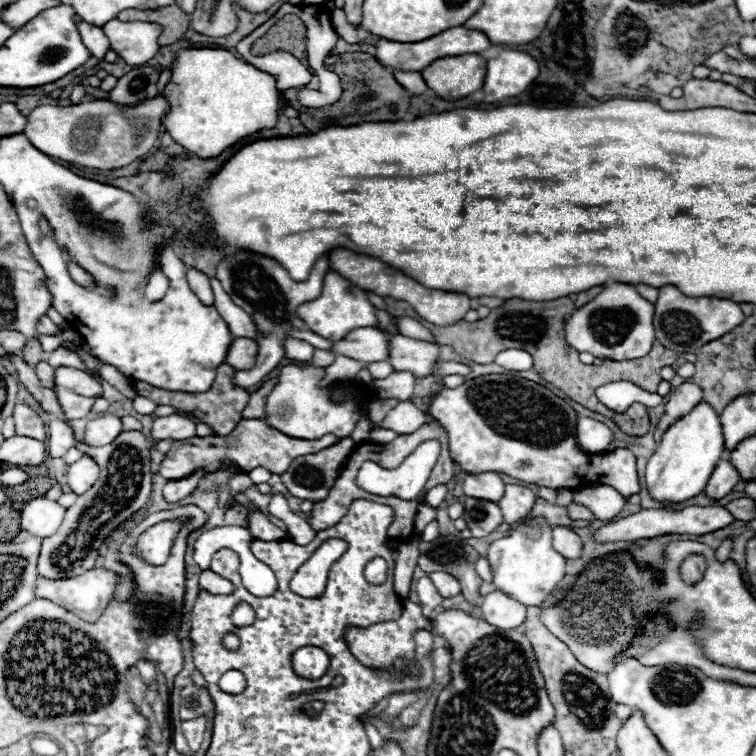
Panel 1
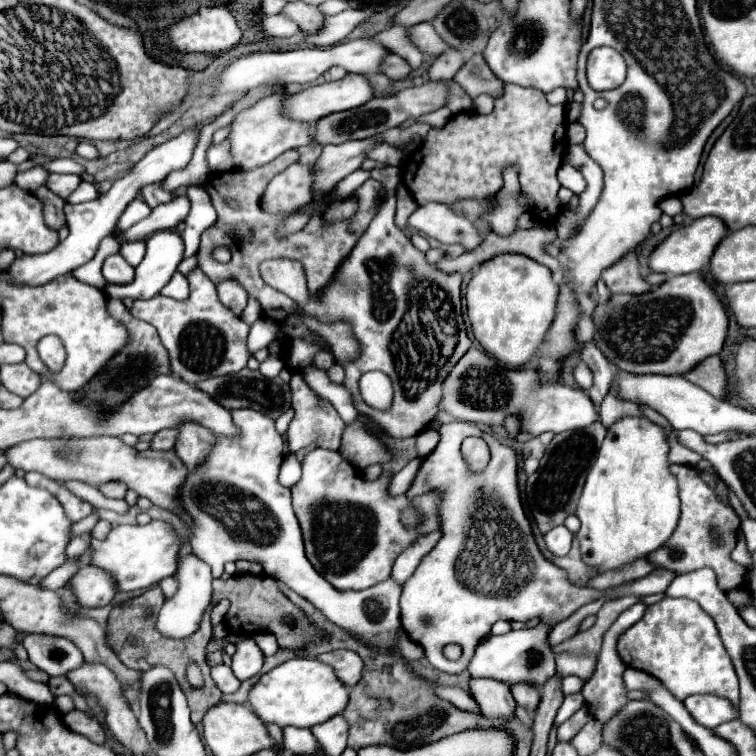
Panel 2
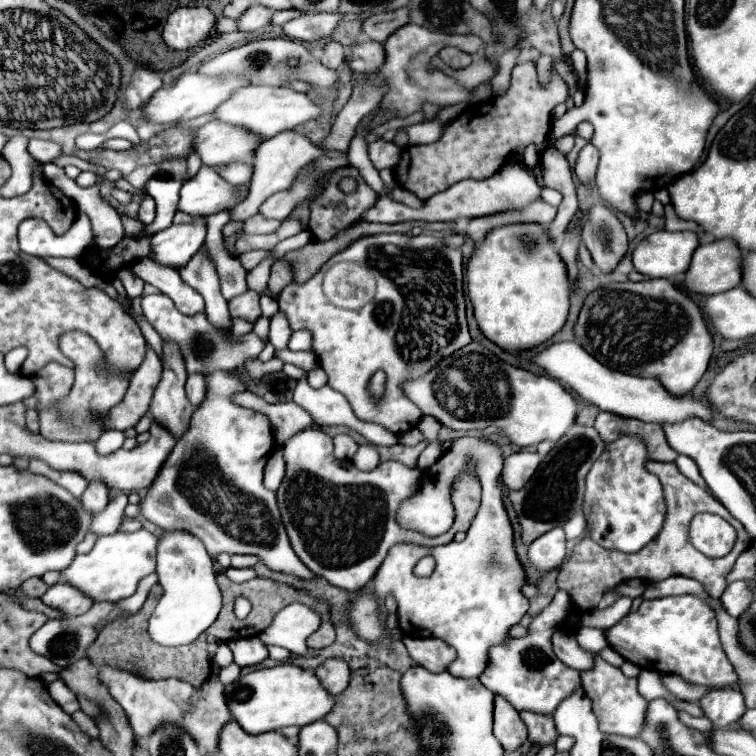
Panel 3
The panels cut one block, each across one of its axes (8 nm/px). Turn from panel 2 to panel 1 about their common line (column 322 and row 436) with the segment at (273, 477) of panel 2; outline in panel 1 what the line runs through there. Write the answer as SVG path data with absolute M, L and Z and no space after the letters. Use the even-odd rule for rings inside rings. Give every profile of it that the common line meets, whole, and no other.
M586 416L578 418L578 444L582 450L586 452L608 450L612 440L614 440L614 434L606 424Z

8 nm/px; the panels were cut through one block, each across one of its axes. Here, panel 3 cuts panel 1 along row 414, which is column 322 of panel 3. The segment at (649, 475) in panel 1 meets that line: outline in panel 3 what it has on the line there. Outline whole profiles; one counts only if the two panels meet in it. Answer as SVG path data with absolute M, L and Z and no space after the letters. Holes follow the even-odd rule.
M278 664L274 668L252 670L234 684L226 686L226 700L234 720L250 734L262 734L270 730L280 730L284 726L306 726L324 718L332 706L334 696L322 688L318 676L294 664Z

